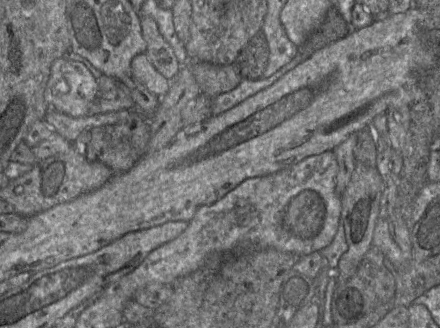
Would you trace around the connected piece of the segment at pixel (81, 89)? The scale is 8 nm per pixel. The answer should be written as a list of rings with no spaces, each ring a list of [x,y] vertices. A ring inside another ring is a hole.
[[[61,57],[51,65],[44,100],[49,110],[75,118],[88,116],[98,87],[84,64]]]

